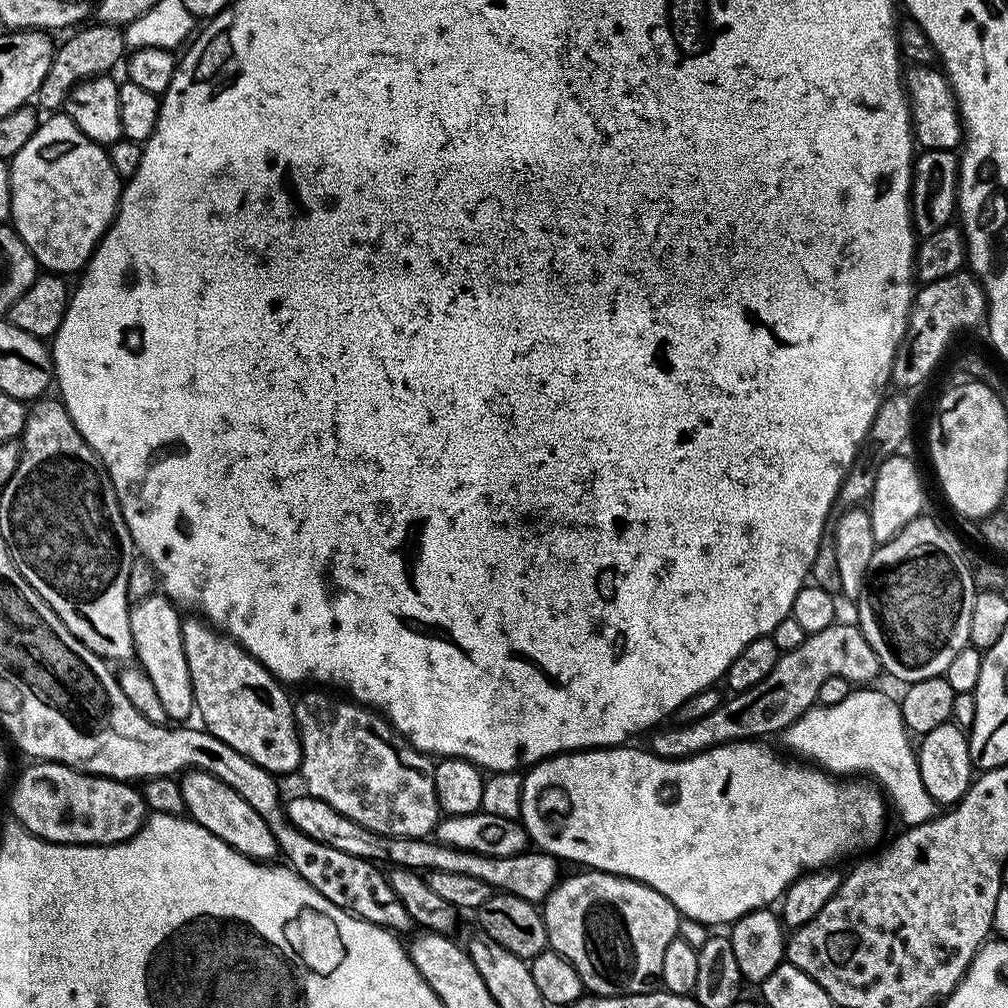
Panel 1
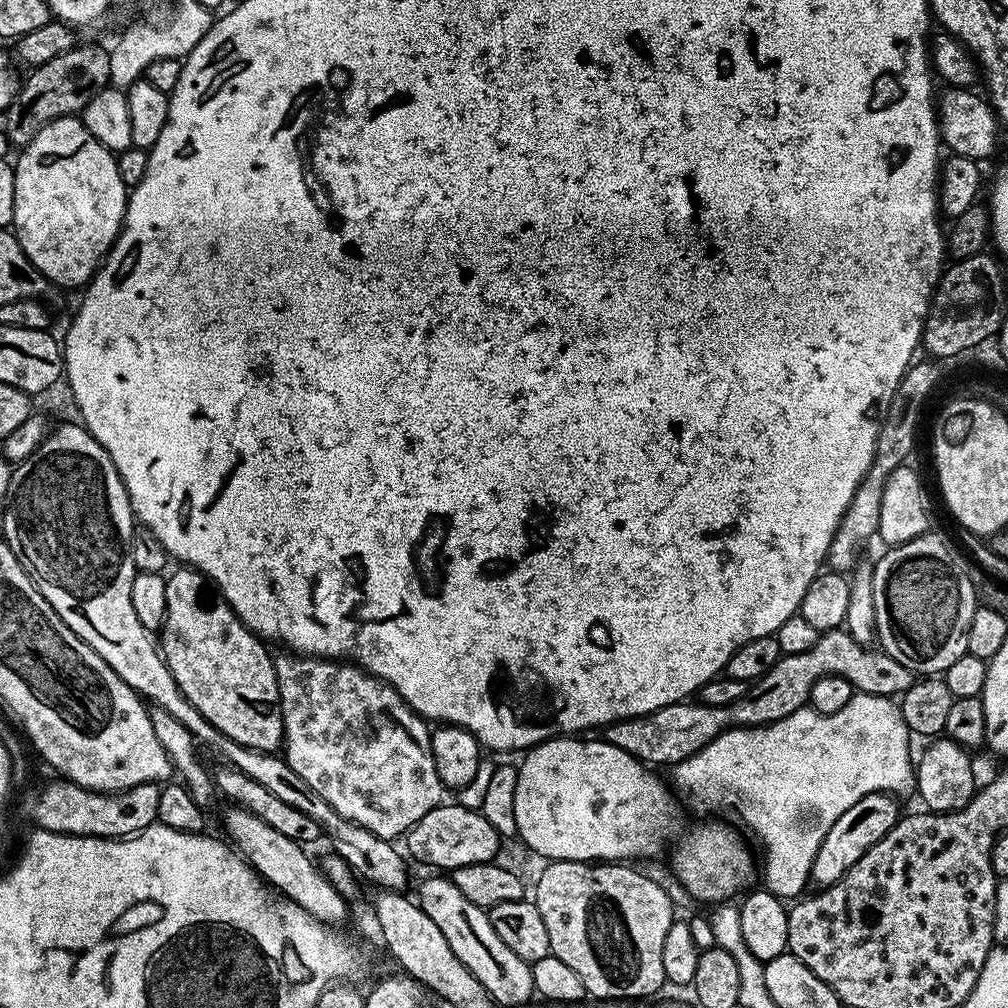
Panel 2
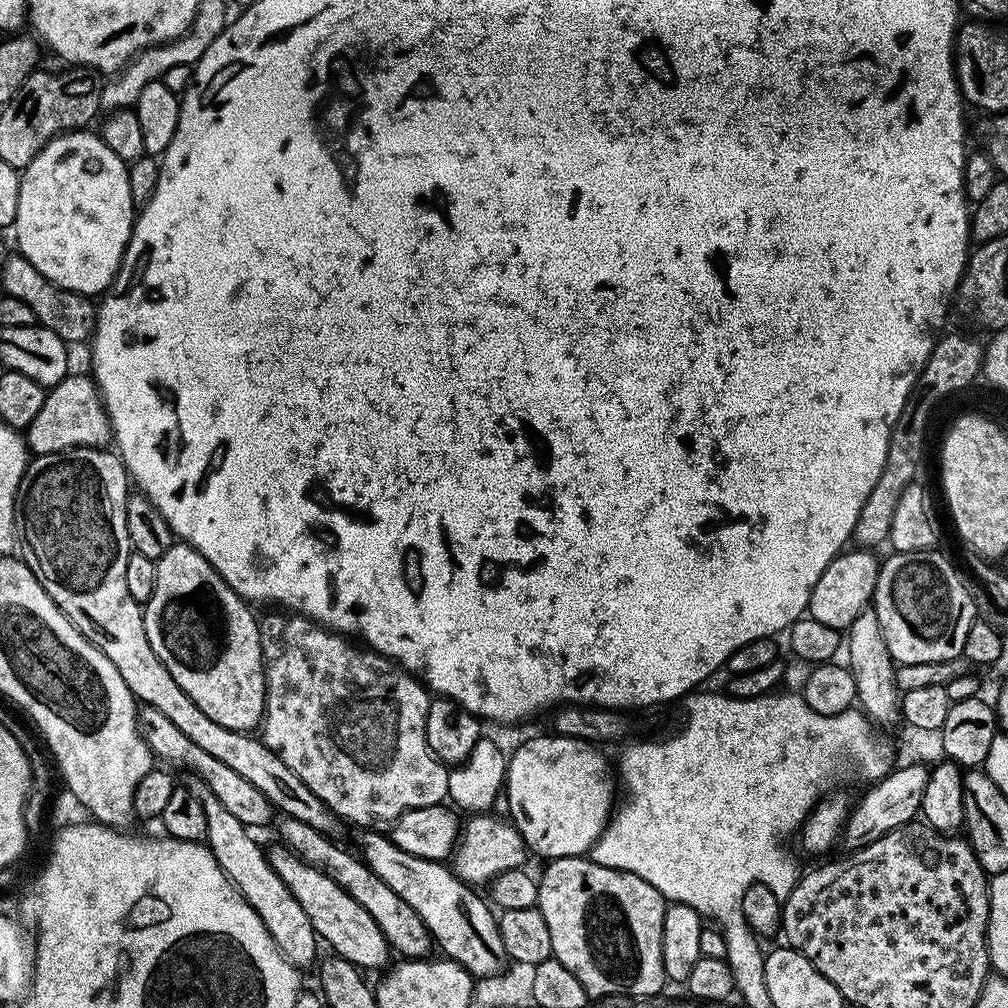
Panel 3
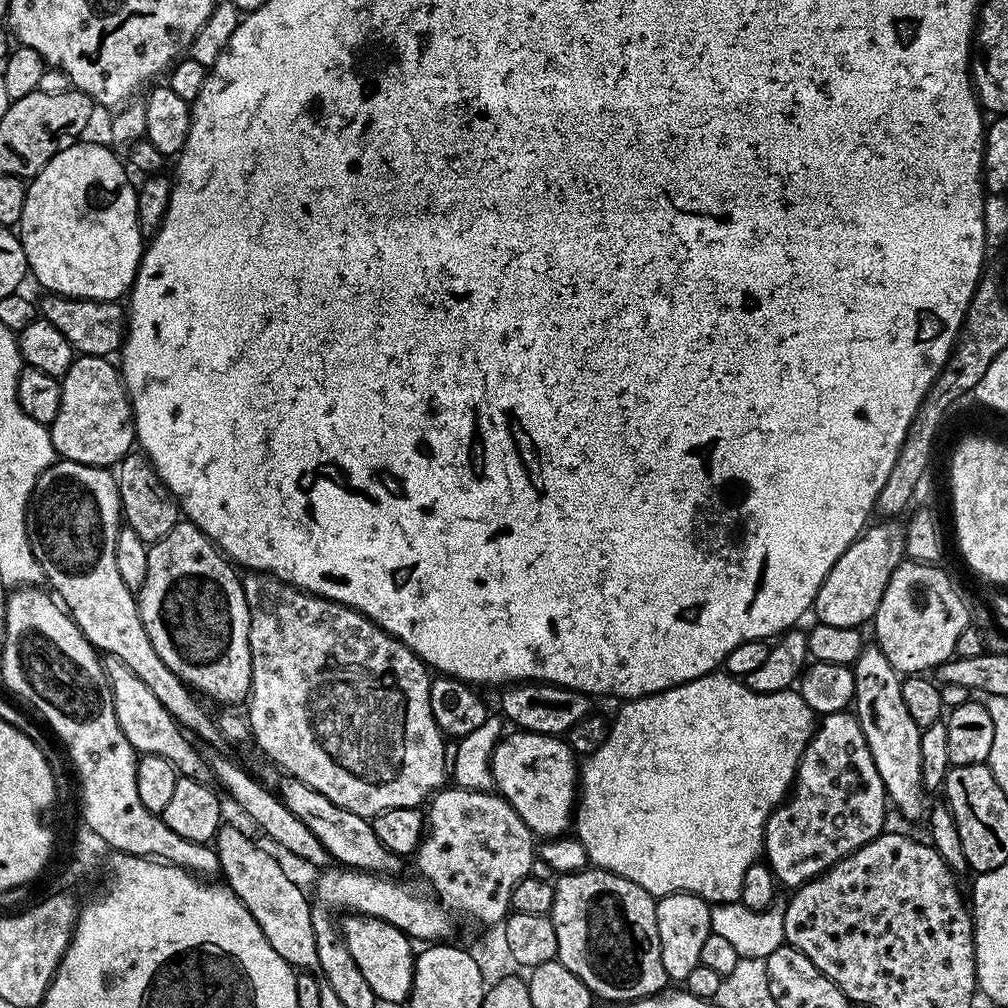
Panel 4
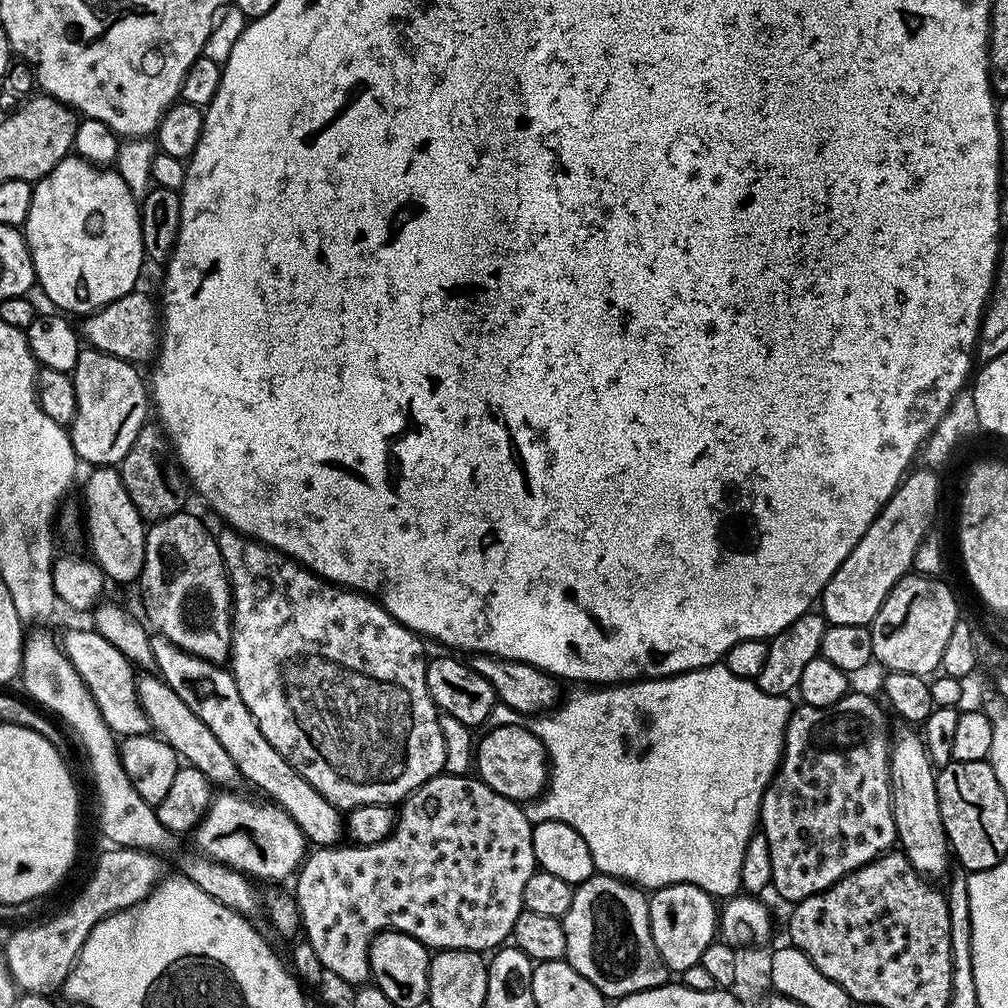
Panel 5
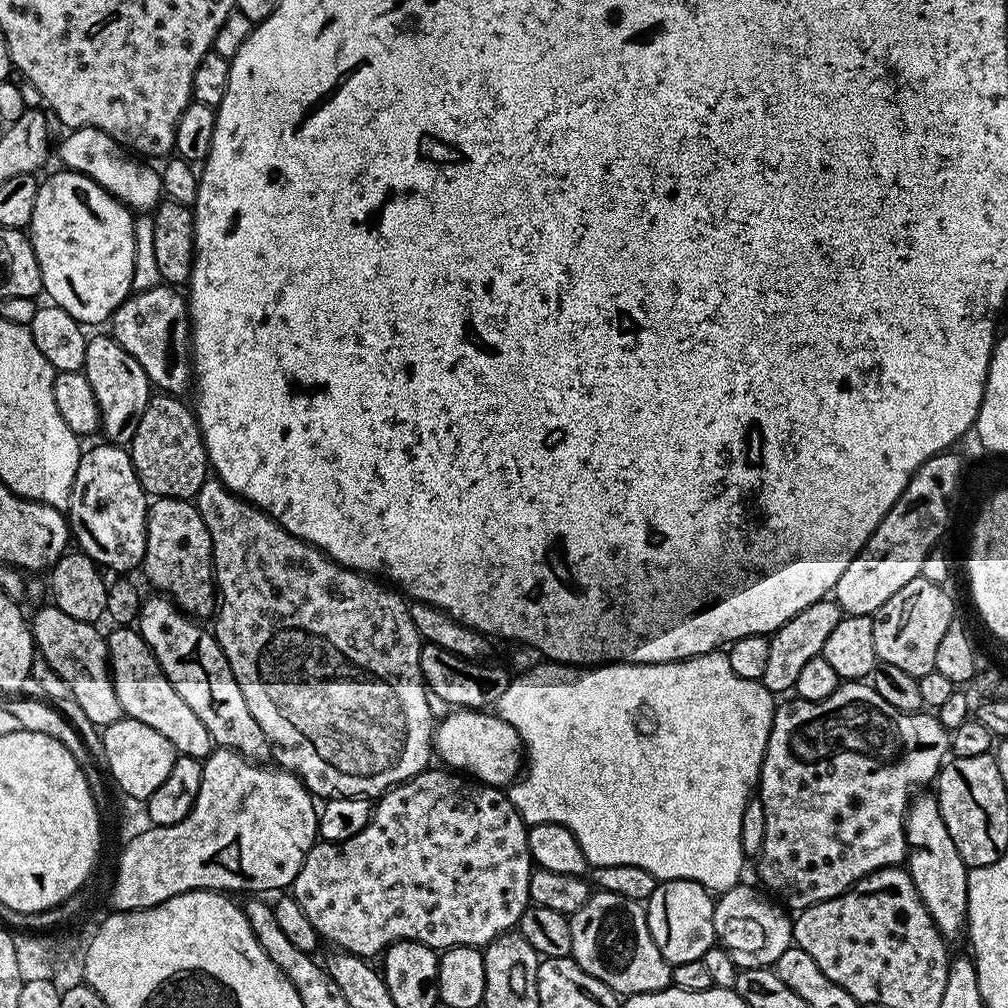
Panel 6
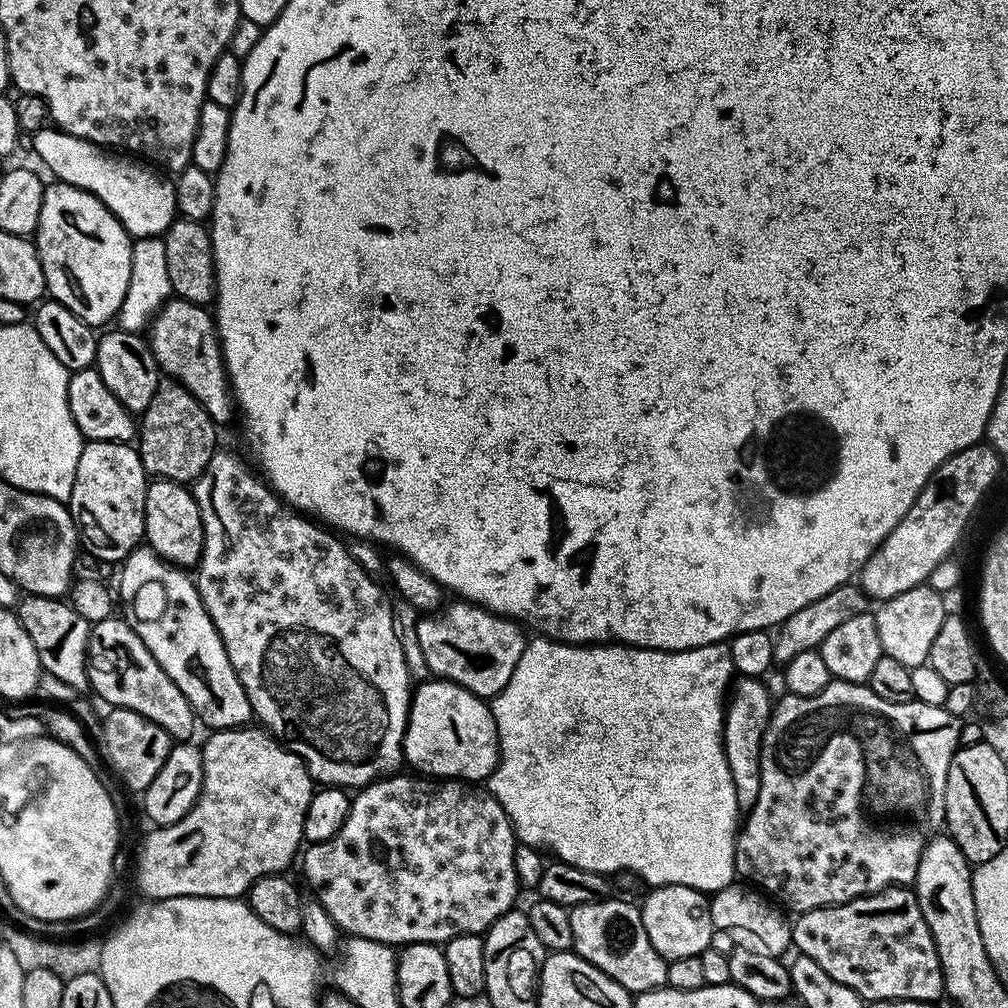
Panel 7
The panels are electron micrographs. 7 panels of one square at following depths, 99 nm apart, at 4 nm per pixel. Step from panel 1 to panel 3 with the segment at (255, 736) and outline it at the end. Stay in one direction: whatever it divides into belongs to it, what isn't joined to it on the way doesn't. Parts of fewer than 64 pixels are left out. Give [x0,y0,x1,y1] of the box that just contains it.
[142,542,268,734]

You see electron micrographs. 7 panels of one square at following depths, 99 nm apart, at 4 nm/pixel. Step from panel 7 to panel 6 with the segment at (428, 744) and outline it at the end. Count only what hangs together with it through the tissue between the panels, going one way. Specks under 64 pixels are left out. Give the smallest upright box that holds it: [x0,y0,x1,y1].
[435,710,526,785]

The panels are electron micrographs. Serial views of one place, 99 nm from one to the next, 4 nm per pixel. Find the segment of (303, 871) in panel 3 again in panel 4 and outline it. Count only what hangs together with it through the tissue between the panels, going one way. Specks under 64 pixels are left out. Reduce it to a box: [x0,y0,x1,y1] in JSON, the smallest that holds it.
[338,914,416,1005]

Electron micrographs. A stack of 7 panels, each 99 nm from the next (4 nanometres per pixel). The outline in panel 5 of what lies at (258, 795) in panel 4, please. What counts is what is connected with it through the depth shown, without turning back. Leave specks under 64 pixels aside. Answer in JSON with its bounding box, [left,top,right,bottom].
[136,674,242,790]

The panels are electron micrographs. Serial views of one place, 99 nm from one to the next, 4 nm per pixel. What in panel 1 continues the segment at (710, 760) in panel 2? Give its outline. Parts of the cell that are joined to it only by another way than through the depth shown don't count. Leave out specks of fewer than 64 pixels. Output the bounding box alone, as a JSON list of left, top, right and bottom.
[784,686,938,825]

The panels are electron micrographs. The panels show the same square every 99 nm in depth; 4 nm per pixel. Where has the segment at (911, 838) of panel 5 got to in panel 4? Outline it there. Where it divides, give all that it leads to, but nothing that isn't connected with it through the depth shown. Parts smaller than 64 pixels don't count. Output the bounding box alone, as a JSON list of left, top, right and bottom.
[851,646,926,820]

